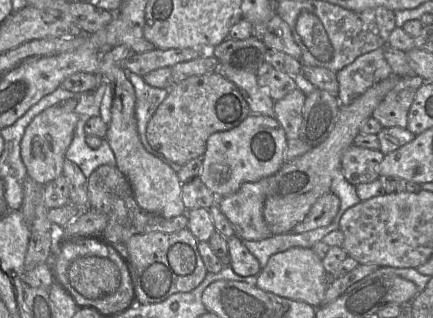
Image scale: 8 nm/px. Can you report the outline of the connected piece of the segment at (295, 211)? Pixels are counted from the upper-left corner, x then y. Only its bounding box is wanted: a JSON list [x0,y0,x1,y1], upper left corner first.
[263,73,401,235]

